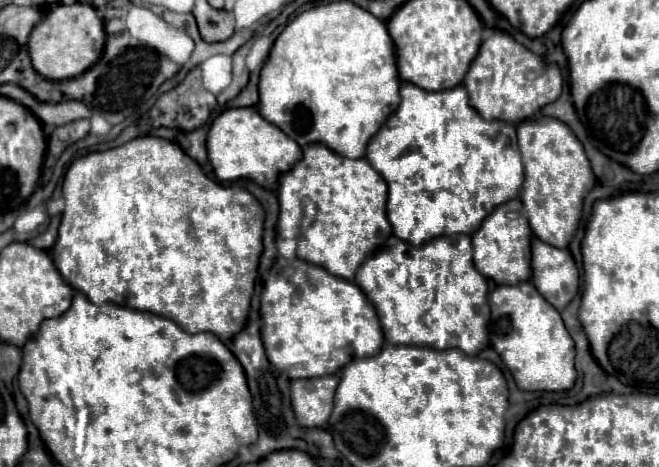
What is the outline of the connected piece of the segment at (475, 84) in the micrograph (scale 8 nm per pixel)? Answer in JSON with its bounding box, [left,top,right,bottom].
[464,29,562,125]

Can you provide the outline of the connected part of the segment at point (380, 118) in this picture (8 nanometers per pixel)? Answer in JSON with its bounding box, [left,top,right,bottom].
[258,1,400,159]

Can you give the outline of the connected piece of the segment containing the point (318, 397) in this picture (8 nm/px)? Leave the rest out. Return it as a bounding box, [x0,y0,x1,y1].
[292,375,338,427]

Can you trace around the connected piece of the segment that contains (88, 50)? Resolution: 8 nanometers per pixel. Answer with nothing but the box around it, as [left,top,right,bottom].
[28,3,106,79]

